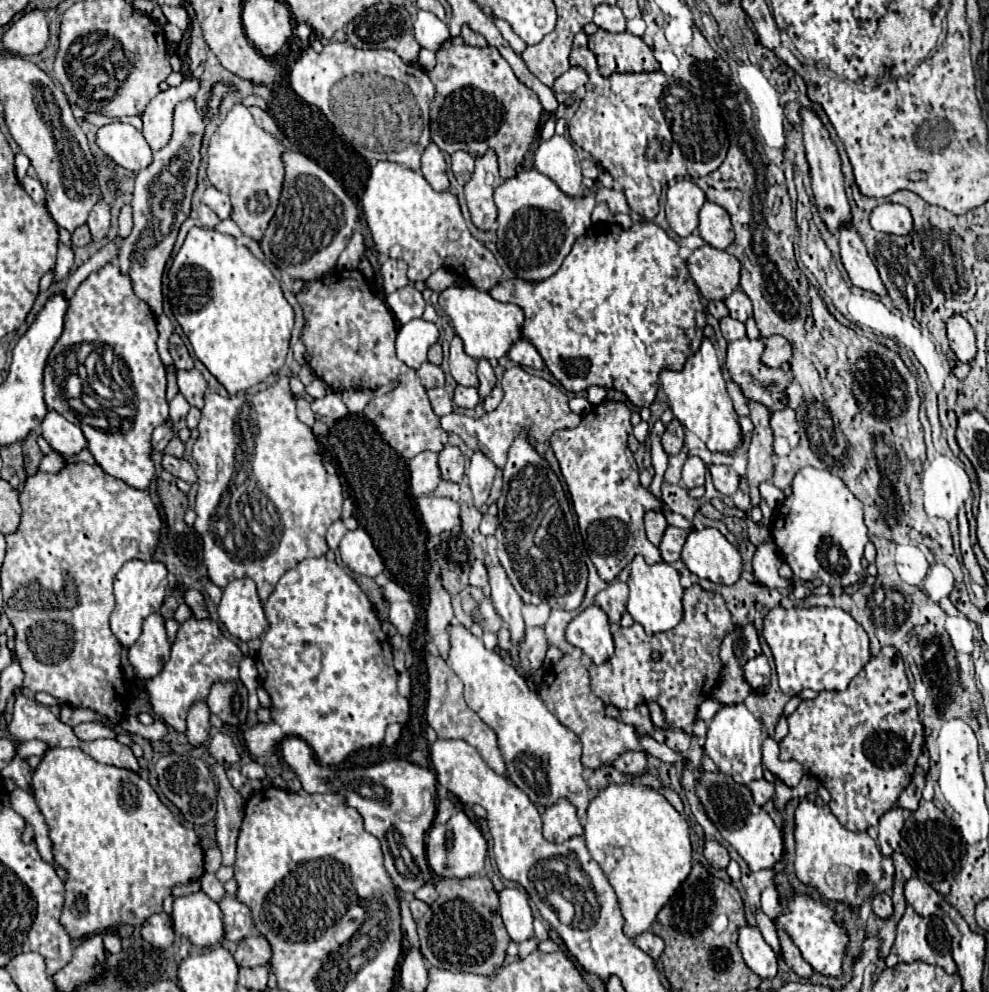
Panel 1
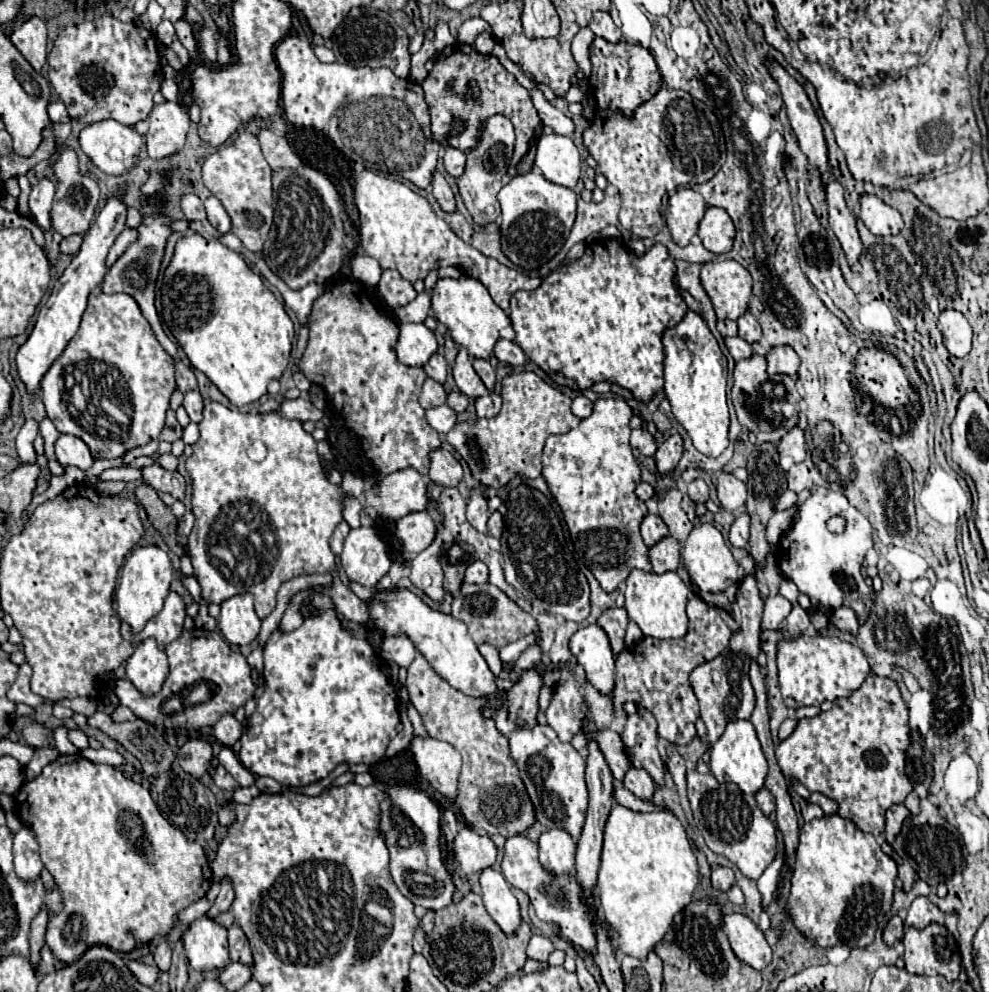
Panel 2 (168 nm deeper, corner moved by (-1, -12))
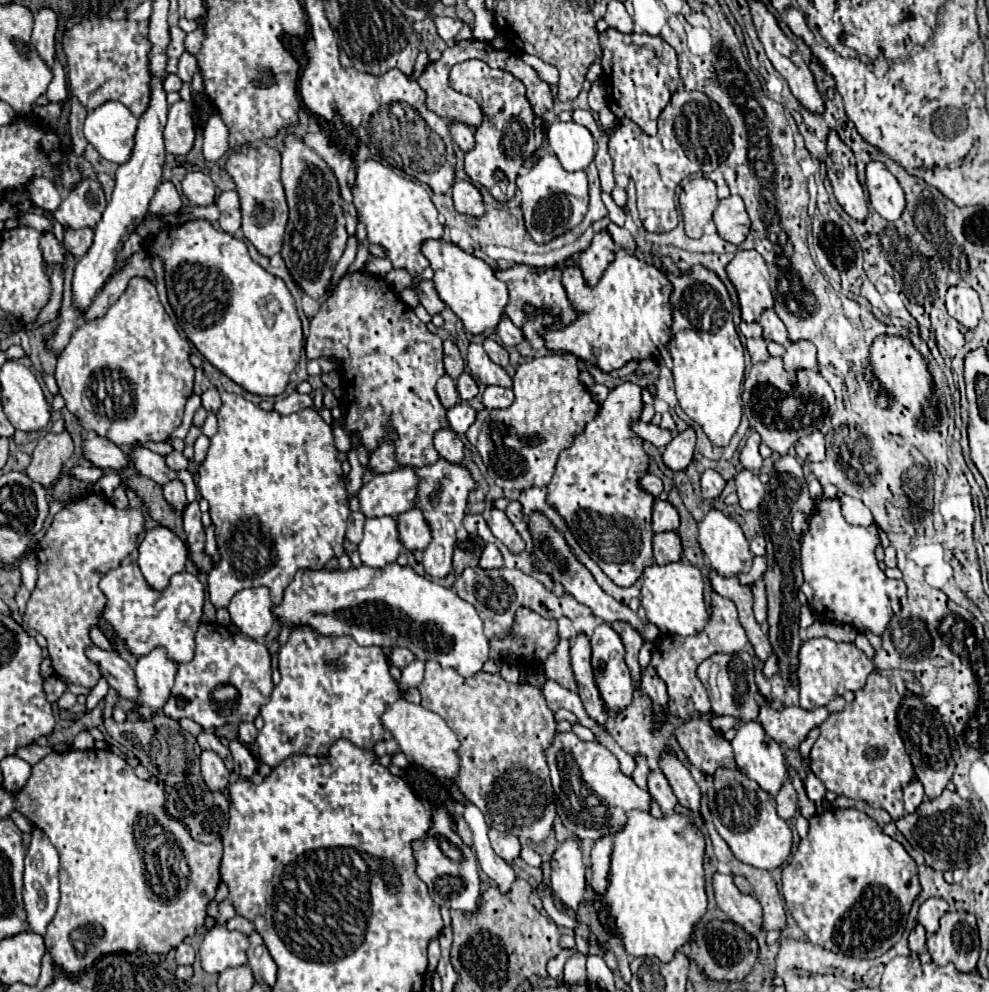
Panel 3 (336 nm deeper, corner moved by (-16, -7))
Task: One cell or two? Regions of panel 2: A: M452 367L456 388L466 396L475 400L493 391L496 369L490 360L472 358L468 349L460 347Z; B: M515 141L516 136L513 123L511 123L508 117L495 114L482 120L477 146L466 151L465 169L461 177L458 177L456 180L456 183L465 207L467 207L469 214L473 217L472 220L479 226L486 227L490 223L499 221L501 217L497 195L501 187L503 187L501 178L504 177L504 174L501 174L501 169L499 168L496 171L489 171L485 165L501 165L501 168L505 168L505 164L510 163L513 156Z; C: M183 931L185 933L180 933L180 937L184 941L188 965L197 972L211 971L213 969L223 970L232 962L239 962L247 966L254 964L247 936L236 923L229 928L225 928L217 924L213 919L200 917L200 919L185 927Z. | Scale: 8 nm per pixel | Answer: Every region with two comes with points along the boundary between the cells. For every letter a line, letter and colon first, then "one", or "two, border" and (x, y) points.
A: two, border (472, 358), (471, 362), (474, 371), (490, 391)
B: one
C: two, border (228, 928), (227, 950), (232, 961)

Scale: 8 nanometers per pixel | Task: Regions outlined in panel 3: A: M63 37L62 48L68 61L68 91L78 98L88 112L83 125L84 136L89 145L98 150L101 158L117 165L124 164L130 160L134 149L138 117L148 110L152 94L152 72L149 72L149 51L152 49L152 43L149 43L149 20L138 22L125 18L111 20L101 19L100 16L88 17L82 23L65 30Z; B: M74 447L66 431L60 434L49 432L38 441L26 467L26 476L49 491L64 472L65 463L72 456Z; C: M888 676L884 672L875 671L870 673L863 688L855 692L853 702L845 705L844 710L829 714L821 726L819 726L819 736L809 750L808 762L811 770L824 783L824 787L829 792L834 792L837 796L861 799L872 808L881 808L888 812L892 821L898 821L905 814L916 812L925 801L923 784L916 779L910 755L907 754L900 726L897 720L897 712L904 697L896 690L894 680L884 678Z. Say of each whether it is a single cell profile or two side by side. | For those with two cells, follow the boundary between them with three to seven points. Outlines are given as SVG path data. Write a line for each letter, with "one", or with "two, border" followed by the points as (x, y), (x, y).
A: two, border (88, 112), (101, 103), (114, 99), (123, 103), (137, 117)
B: one
C: two, border (916, 779), (907, 784), (902, 790), (902, 803), (906, 812)

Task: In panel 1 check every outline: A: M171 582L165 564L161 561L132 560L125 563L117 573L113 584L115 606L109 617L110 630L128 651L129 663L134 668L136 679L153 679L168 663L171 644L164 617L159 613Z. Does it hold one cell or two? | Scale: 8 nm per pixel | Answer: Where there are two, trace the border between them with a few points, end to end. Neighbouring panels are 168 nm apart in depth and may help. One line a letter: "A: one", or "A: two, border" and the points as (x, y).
A: two, border (158, 612), (151, 612), (143, 620), (138, 638), (128, 649)

